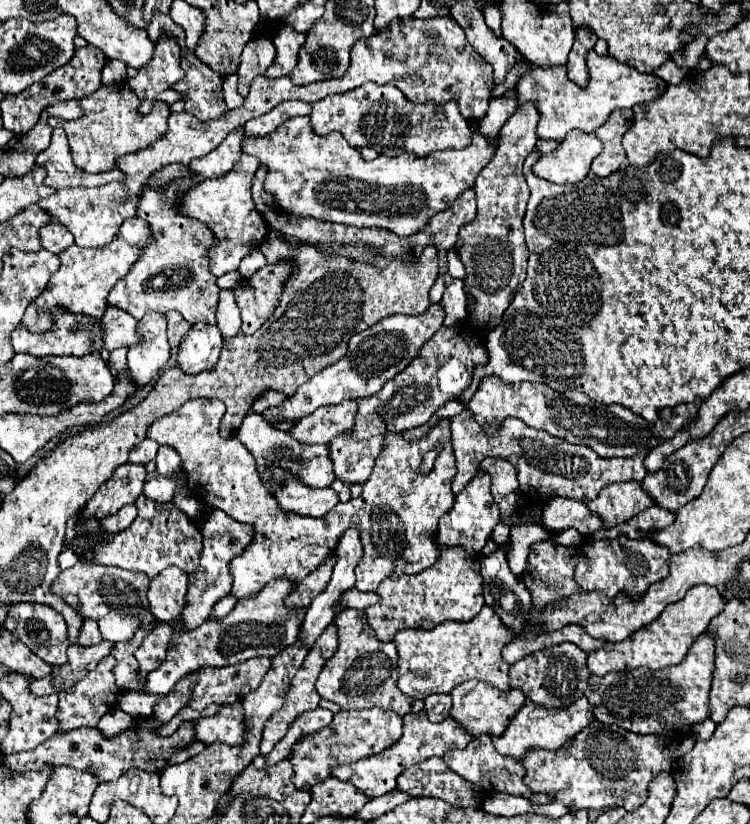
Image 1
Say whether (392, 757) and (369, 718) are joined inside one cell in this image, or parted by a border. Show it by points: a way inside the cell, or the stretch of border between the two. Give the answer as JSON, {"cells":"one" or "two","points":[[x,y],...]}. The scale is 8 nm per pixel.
{"cells":"two","points":[[333,776],[332,769],[334,767],[355,763],[361,758],[368,758],[370,755],[379,754],[384,749],[391,747],[402,736],[402,718]]}

